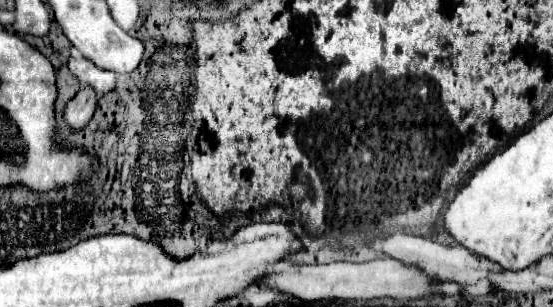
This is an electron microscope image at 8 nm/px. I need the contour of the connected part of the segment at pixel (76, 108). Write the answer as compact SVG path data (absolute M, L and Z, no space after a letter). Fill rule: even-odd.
M83 86L75 94L75 98L67 102L67 106L63 110L63 118L73 132L79 132L81 128L87 126L87 122L91 120L93 112L95 112L97 100L99 100L99 96L89 86Z

